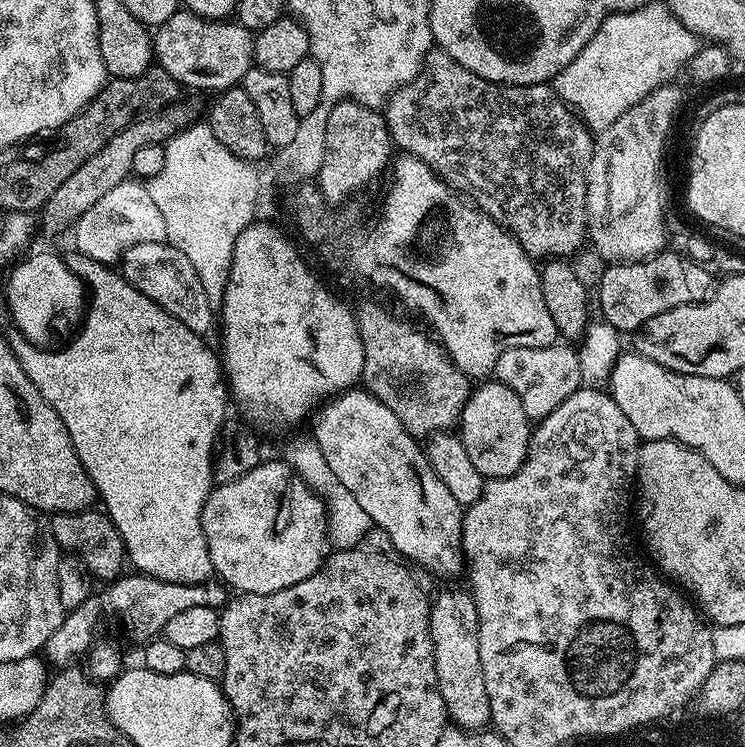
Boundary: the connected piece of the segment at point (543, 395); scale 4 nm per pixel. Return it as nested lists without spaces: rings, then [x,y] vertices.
[[[560,342],[545,348],[511,348],[498,358],[494,376],[499,383],[510,386],[510,390],[518,394],[522,410],[526,410],[526,418],[530,422],[539,422],[558,410],[558,406],[562,406],[562,402],[582,386],[580,353],[575,347]]]

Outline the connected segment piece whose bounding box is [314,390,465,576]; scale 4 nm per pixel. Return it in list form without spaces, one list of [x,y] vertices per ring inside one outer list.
[[[349,390],[339,396],[329,399],[315,413],[316,445],[322,450],[330,470],[334,470],[334,478],[358,498],[358,506],[366,510],[372,519],[373,525],[389,536],[393,549],[400,551],[399,555],[413,565],[421,564],[440,576],[461,575],[465,567],[464,553],[460,547],[460,522],[462,519],[462,506],[442,486],[438,474],[428,464],[425,449],[418,445],[417,437],[411,436],[398,422],[394,410],[387,408],[378,398],[374,398],[366,390]]]

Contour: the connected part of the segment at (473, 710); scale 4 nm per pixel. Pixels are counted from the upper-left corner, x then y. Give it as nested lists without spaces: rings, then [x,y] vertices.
[[[448,588],[430,600],[430,634],[434,650],[434,666],[438,690],[448,711],[449,721],[457,728],[484,730],[489,727],[492,711],[486,694],[486,678],[482,678],[482,663],[478,644],[478,610],[471,591]]]

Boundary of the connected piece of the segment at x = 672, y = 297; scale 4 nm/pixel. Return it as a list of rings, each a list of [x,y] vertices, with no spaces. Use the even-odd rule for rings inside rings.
[[[665,250],[647,260],[612,262],[600,276],[594,296],[600,299],[603,323],[614,326],[621,334],[635,333],[650,318],[671,308],[698,304],[707,300],[714,288],[714,277],[701,264],[683,254]]]

